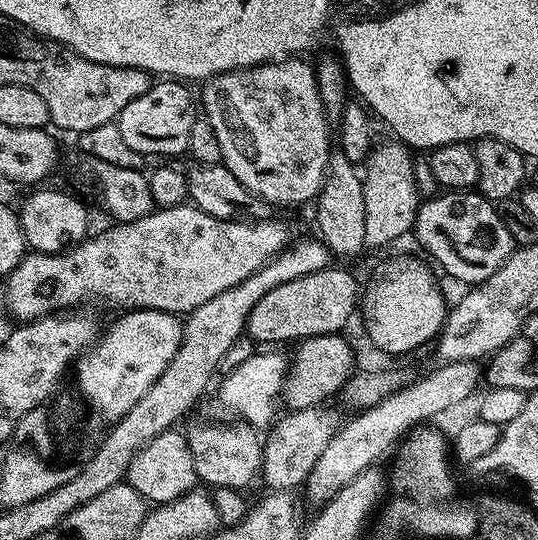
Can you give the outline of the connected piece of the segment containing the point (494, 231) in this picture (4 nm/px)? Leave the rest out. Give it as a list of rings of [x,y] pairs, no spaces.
[[[474,189],[427,198],[419,206],[412,235],[418,238],[419,245],[427,251],[425,254],[439,268],[443,267],[441,270],[445,274],[471,285],[492,277],[516,250],[514,238],[508,229],[504,229],[499,208]]]

